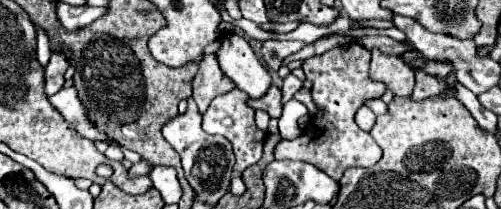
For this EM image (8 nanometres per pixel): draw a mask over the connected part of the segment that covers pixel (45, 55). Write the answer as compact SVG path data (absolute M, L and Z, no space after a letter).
M38 29L38 61L40 65L48 65L52 55L52 47L50 47L50 37L48 33L44 33L44 29Z

